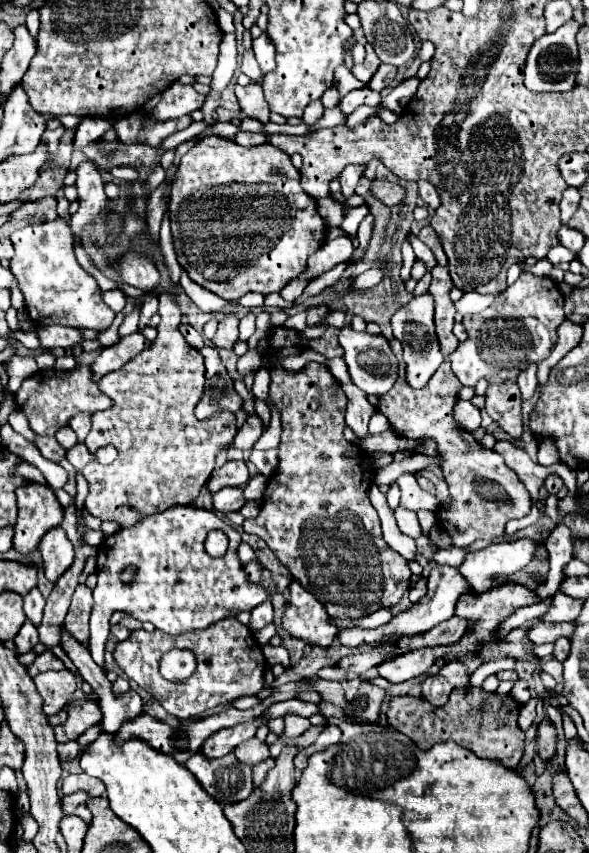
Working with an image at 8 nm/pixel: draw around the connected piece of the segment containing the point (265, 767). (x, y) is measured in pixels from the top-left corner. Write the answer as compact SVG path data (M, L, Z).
M266 759L264 763L258 763L258 765L254 767L254 777L252 777L252 781L254 781L254 789L258 789L258 787L264 783L266 773L268 773L272 767L274 767L274 761L272 761L272 759Z

